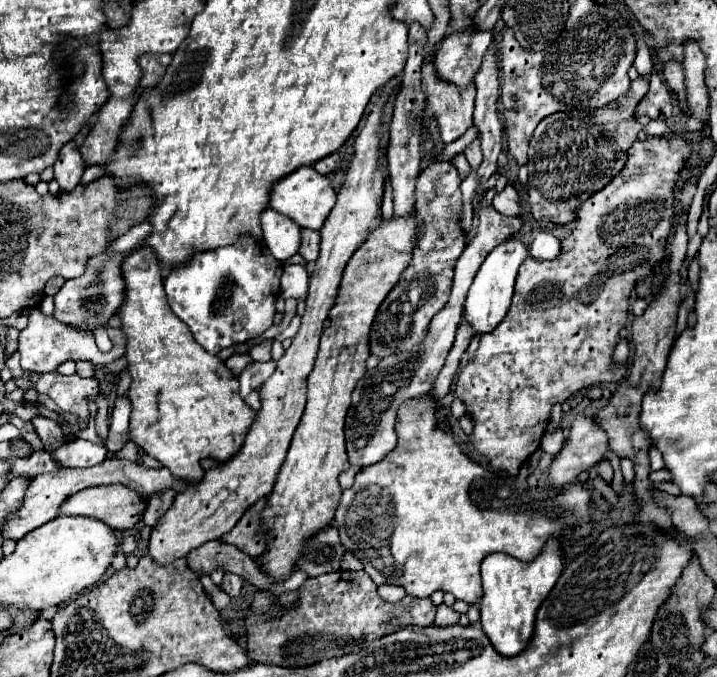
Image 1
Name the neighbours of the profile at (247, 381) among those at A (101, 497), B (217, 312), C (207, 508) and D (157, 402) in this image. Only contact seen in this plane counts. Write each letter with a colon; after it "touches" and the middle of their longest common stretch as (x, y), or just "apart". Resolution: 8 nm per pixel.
A: apart
B: apart
C: touches (270, 376)
D: touches (238, 388)

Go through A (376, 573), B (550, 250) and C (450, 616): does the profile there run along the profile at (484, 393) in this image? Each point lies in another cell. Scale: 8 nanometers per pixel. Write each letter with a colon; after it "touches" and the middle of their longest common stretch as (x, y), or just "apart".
A: touches (512, 475)
B: touches (548, 259)
C: apart

